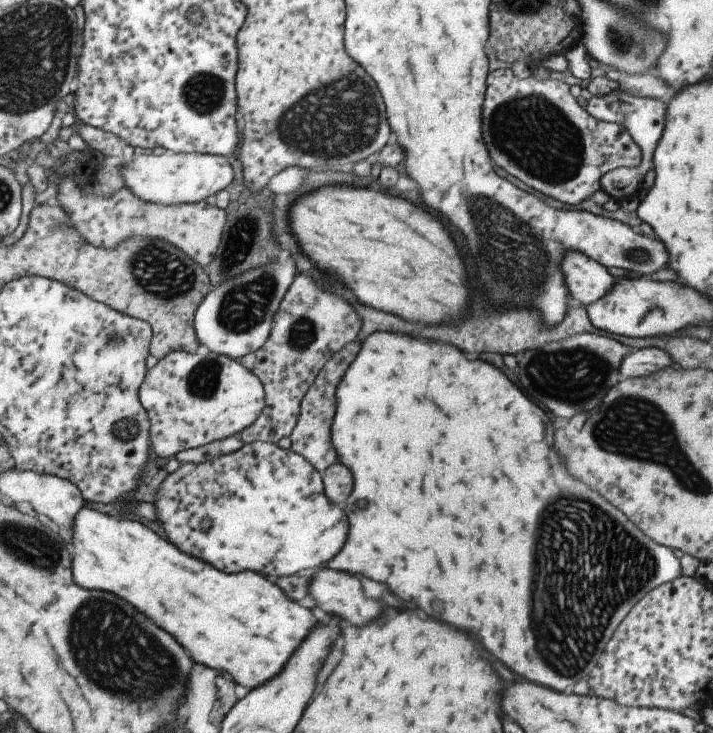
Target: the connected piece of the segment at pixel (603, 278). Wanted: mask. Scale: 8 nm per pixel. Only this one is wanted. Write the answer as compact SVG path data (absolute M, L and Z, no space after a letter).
M567 249L564 252L563 258L561 258L561 274L563 274L569 299L577 300L583 307L595 302L601 296L605 296L605 292L609 292L613 288L613 284L617 282L617 278L609 274L605 267L575 249Z

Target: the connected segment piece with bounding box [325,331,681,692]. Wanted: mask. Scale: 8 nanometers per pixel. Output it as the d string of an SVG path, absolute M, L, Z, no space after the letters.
M377 331L371 333L367 338L362 340L359 350L355 355L355 360L347 367L345 374L338 382L335 391L335 410L330 426L330 439L333 448L336 450L338 456L337 462L343 462L343 466L351 472L353 476L353 492L349 494L349 498L345 500L345 508L342 506L342 510L345 510L345 516L349 520L349 534L345 538L345 546L341 545L340 551L330 558L325 566L330 569L343 571L344 573L351 572L351 574L363 574L371 580L377 580L381 584L387 584L389 590L403 602L413 602L417 608L421 608L427 616L431 618L437 618L437 620L443 620L455 628L461 628L461 630L469 630L483 646L489 654L493 654L495 658L499 658L507 668L511 668L515 674L519 674L521 678L529 680L529 682L537 682L537 684L543 684L547 688L553 688L556 691L565 691L566 688L571 688L579 680L586 680L589 671L595 666L599 656L602 656L605 643L611 638L613 630L617 628L617 624L625 618L625 614L631 610L631 607L639 600L643 598L649 590L653 590L656 586L671 582L675 578L681 576L681 568L679 566L679 559L673 554L673 550L670 548L661 546L656 542L653 542L650 538L647 538L634 524L631 524L623 513L617 508L613 508L609 502L605 502L601 495L590 489L590 486L585 486L584 482L577 482L573 480L565 466L563 466L563 460L559 458L557 450L553 448L553 426L549 422L549 418L545 416L543 410L539 410L533 402L529 402L521 392L519 388L515 388L495 366L483 362L483 360L467 360L457 348L453 346L447 346L447 344L437 344L437 342L419 342L415 338L409 338L409 336L395 336L395 334L389 334L385 331Z

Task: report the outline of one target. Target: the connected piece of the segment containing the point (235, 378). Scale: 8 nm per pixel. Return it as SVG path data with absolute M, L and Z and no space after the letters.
M201 346L195 353L173 351L146 370L138 399L150 422L150 447L161 458L237 436L262 411L264 390L259 379L244 366Z

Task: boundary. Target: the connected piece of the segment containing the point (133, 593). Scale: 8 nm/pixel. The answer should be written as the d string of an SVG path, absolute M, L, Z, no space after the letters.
M86 506L81 507L75 515L72 543L75 546L71 564L73 582L87 590L107 590L123 598L143 616L153 620L155 626L173 636L193 662L225 670L237 684L247 688L259 686L261 682L273 678L287 662L287 656L297 648L301 638L305 638L317 622L309 609L286 598L276 583L267 581L263 575L255 572L217 572L205 562L181 554L165 542L165 538L135 520L121 520Z

